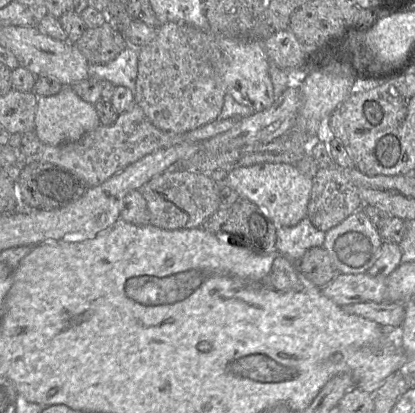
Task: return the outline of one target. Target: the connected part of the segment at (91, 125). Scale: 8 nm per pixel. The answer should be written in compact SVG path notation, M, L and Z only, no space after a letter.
M63 86L56 95L38 97L34 131L42 144L57 146L75 142L99 125L94 104L82 100L70 86Z

